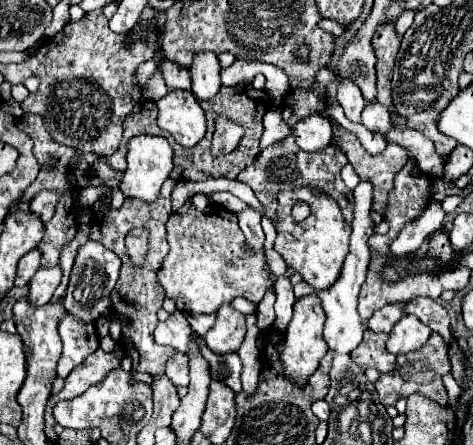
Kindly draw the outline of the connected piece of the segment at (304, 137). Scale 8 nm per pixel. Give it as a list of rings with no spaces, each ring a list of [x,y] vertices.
[[[310,115],[292,127],[292,135],[302,151],[318,151],[332,143],[334,127],[330,119],[322,115]]]

